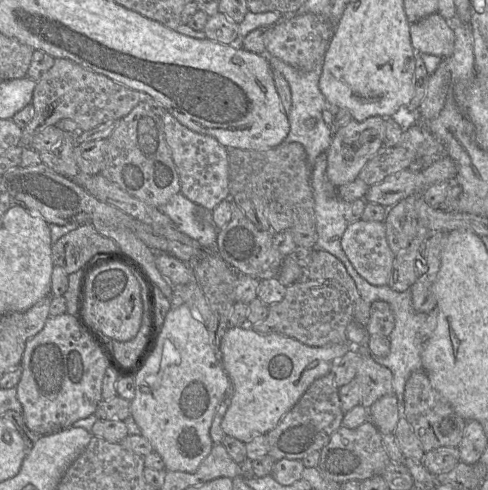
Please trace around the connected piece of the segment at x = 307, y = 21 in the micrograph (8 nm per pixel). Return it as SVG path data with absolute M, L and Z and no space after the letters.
M312 13L283 17L275 24L265 28L266 52L299 71L308 72L315 68L319 60L324 59L335 28L328 20Z

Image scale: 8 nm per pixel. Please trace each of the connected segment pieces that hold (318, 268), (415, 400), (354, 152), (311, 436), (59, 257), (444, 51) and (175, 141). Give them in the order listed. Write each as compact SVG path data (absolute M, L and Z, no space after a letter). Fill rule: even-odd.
M313 249L311 262L306 269L306 279L335 280L344 287L353 303L361 298L342 262L327 251Z
M423 369L413 372L405 384L404 415L425 452L439 447L458 447L461 443L466 420L432 387Z
M374 116L362 122L352 119L348 124L336 130L332 137L331 144L326 151L326 174L329 182L333 186L338 188L355 181L365 164L383 146L383 138L386 129L385 119L388 118Z
M328 373L316 379L277 426L267 433L268 455L276 461L283 458L302 460L312 451L321 451L331 435L342 426L343 417L339 388L335 384L333 374Z
M89 223L62 236L52 247L52 259L54 265L62 267L70 275L82 270L94 254L117 248L112 239L100 235Z
M438 13L410 24L411 44L419 54L431 54L441 59L449 58L454 51L455 34Z
M166 113L161 119L164 125L166 143L170 148L179 174L180 192L191 202L213 211L221 202L230 199L228 151L215 138L188 129L169 113Z

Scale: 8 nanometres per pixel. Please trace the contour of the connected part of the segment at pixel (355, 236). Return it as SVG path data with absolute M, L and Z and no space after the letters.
M360 219L348 224L341 248L355 271L368 283L388 284L395 255L389 247L383 222Z

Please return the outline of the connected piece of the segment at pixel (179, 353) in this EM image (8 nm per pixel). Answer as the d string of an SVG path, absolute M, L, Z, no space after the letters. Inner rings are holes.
M186 304L173 305L161 327L157 345L143 369L135 378L135 397L131 401L131 416L141 434L164 461L165 471L193 473L208 456L213 441L210 426L218 407L225 398L230 379L216 357L205 324L192 314Z

